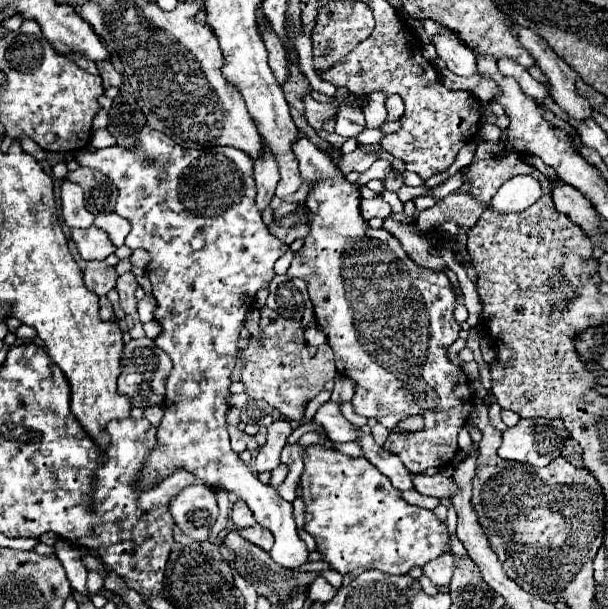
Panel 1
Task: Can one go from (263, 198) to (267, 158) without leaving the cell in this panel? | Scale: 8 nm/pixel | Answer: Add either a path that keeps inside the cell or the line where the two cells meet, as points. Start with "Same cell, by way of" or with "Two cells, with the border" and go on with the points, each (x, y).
Same cell, by way of (268, 196)

